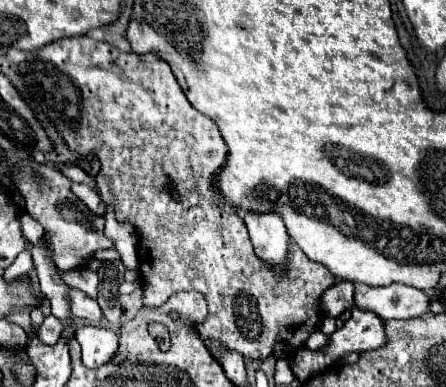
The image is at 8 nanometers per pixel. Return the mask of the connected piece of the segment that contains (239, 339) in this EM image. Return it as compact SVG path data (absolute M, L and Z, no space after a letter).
M79 36L79 38L63 38L55 44L49 44L49 46L43 46L41 50L35 50L31 52L31 58L23 64L19 64L19 70L29 86L29 100L59 128L61 136L65 138L67 146L73 150L73 152L79 152L79 154L89 154L93 152L99 162L101 162L101 170L97 174L97 188L99 188L99 196L103 198L105 204L113 204L115 212L117 212L117 220L123 222L123 220L129 220L135 228L137 228L137 234L139 234L139 248L143 252L139 252L139 268L141 268L141 276L143 276L143 290L145 290L145 296L143 296L143 302L147 306L163 306L173 294L177 292L189 292L189 290L195 290L195 292L201 292L205 296L205 302L207 302L207 308L209 308L209 314L207 314L207 320L199 326L199 334L205 338L205 340L215 340L219 344L223 344L227 350L233 350L233 352L239 352L241 356L245 358L253 358L253 360L265 360L267 356L273 354L273 348L277 344L283 344L285 350L289 350L289 354L295 354L299 348L305 346L307 338L311 332L319 330L321 328L321 318L319 316L319 306L321 306L321 294L331 288L335 284L335 276L323 266L323 264L317 264L313 260L309 260L303 250L299 250L299 246L289 240L289 248L287 248L287 260L285 260L285 270L283 270L283 276L271 268L267 262L263 262L255 250L253 250L253 244L249 240L249 234L247 234L247 228L245 228L245 222L237 216L235 210L229 210L225 212L221 208L221 204L217 202L219 200L219 194L217 194L217 174L219 170L225 166L225 160L227 160L227 146L225 146L225 140L221 138L219 134L219 128L217 124L207 118L205 114L197 112L189 100L185 98L183 90L179 88L171 68L167 66L165 60L161 60L159 56L155 54L135 54L135 52L121 52L117 50L115 46L107 44L107 42L99 42L99 40L93 40L89 36Z

